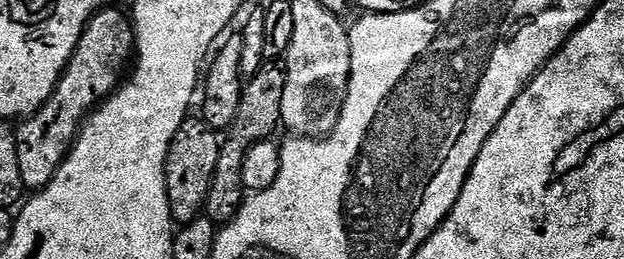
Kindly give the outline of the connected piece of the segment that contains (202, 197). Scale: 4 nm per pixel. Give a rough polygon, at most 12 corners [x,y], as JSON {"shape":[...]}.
{"shape":[[187,118],[166,160],[170,216],[203,216],[222,150],[219,134]]}

